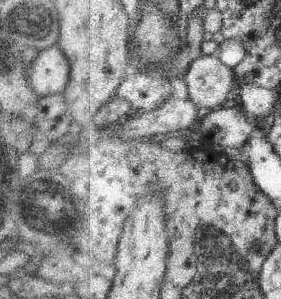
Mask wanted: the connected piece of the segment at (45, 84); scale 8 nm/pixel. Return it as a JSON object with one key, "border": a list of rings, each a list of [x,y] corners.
{"border":[[[59,45],[38,52],[28,73],[29,87],[39,97],[58,94],[69,81],[70,67]]]}

